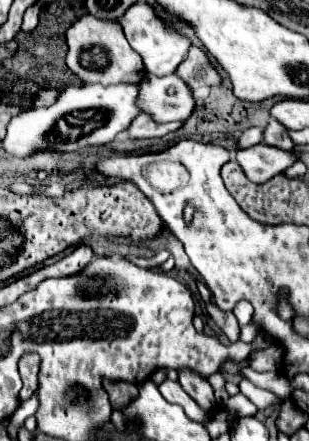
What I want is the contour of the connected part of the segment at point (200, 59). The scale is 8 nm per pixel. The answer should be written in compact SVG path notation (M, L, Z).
M191 47L185 61L179 65L177 75L185 79L191 89L199 89L203 85L221 85L221 75L211 65L207 53L201 47Z

